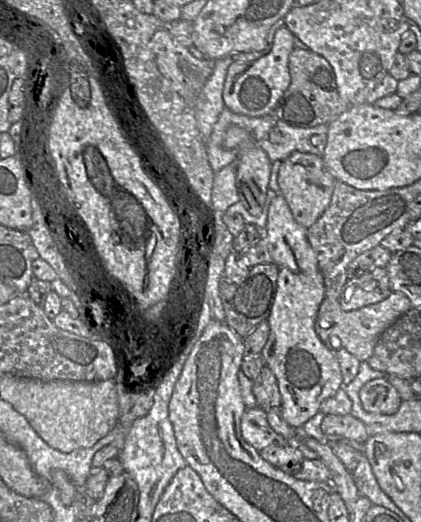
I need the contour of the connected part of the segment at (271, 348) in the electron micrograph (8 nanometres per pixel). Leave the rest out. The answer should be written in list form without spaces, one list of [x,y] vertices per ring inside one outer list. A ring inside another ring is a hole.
[[[280,267],[277,288],[267,323],[270,327],[268,340],[261,352],[261,357],[275,375],[281,394],[281,412],[283,419],[294,428],[302,427],[315,416],[321,403],[336,394],[342,385],[342,373],[335,351],[327,347],[318,337],[315,324],[320,304],[324,299],[323,278],[317,274],[295,273],[288,268]]]

